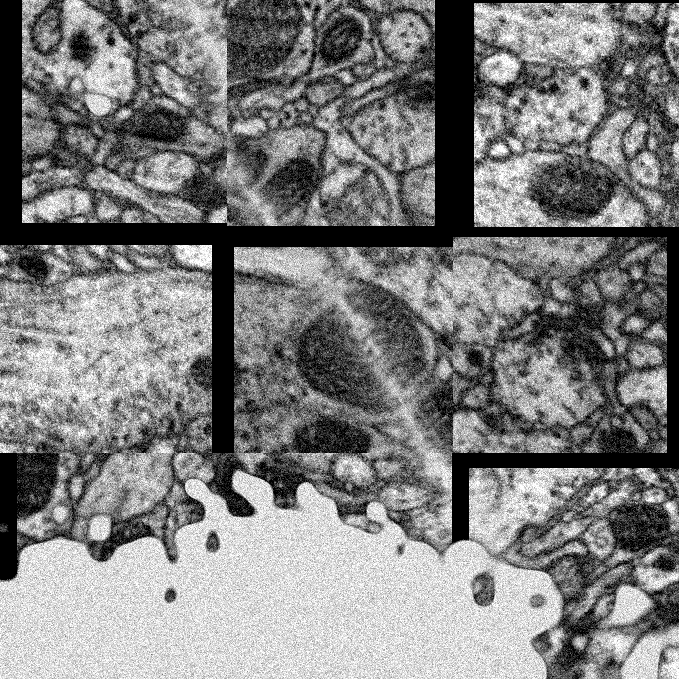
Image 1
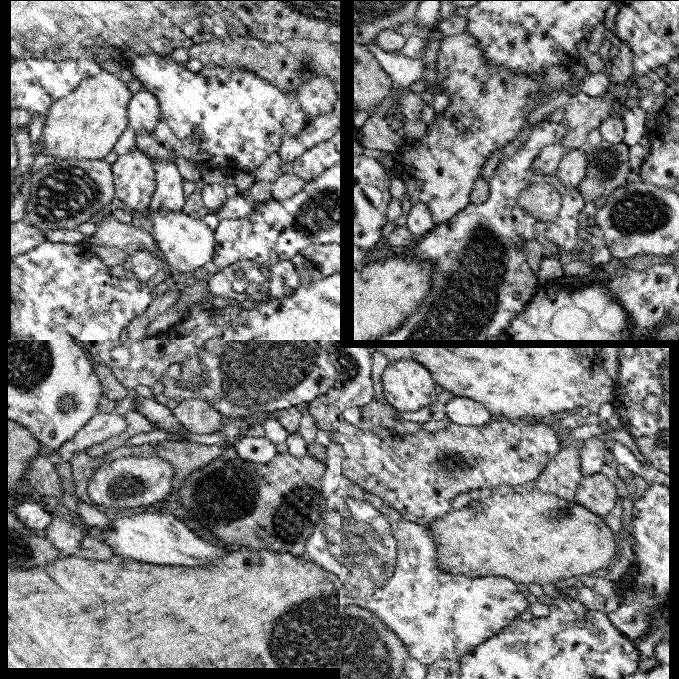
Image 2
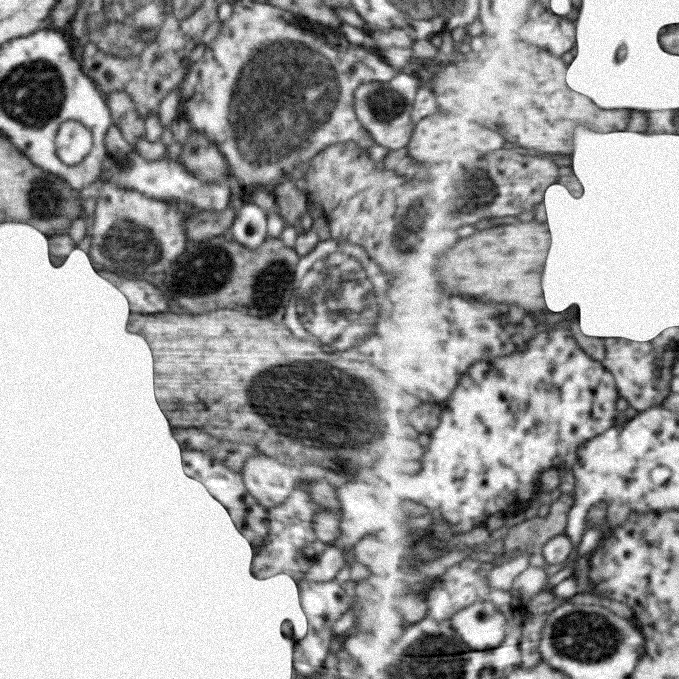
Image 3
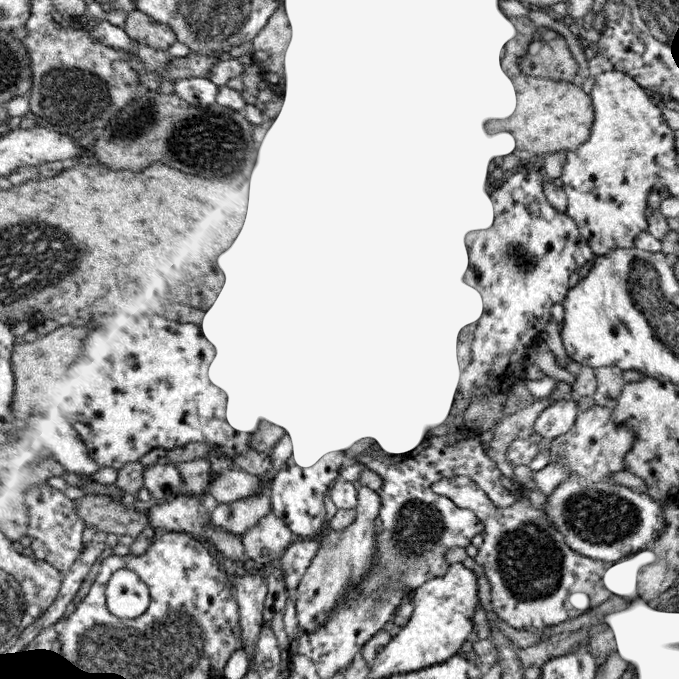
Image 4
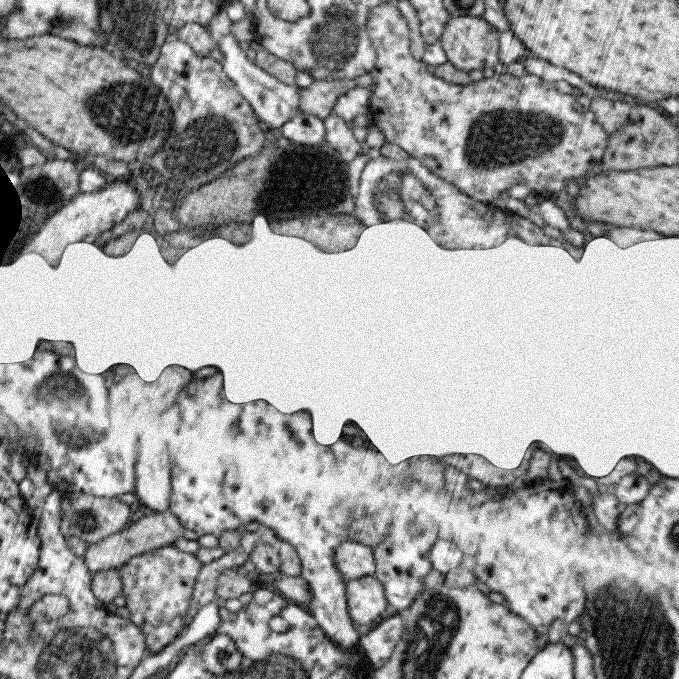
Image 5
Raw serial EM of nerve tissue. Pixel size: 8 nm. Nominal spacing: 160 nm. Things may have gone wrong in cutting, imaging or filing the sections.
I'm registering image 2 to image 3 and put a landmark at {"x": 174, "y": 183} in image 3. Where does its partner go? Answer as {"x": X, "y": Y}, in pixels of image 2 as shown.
{"x": 172, "y": 426}

